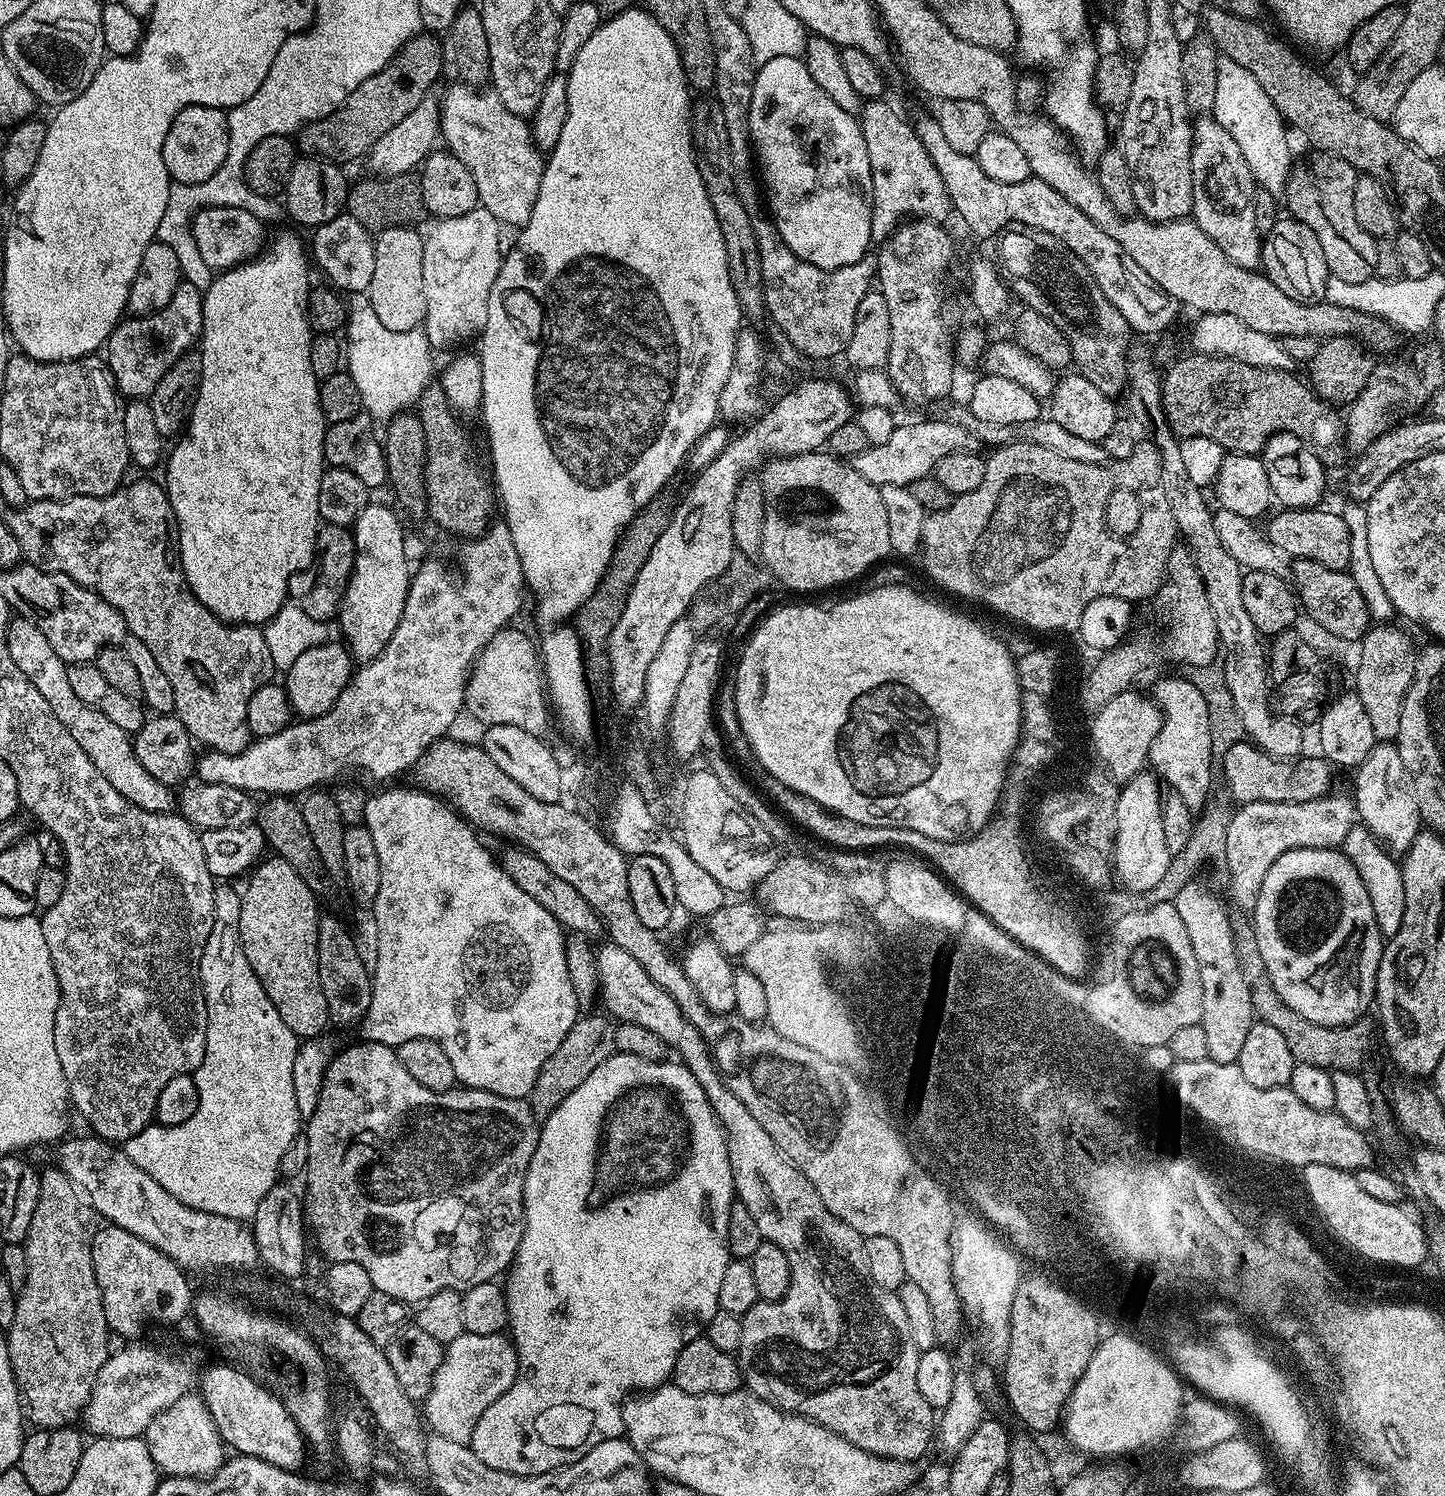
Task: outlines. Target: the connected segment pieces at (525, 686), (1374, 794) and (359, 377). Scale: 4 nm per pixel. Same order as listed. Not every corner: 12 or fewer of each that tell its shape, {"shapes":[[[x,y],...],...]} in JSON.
{"shapes":[[[509,626],[468,677],[481,725],[543,737],[552,716],[538,648]],[[1379,741],[1354,776],[1363,827],[1394,854],[1422,821],[1395,743]],[[347,299],[346,371],[387,422],[429,385],[423,329],[389,330]]]}

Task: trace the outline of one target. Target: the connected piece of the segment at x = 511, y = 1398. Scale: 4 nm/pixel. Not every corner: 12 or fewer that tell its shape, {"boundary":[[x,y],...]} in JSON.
{"boundary":[[617,1051],[549,1116],[474,1454],[624,1432],[720,1311],[698,1078]]}

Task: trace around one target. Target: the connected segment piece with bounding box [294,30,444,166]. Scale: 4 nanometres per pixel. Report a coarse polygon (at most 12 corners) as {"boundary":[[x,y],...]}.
{"boundary":[[439,35],[410,37],[294,143],[347,165],[432,90]]}

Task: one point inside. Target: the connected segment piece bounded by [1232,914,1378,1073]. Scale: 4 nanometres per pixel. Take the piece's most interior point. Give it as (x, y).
(1345, 1048)

